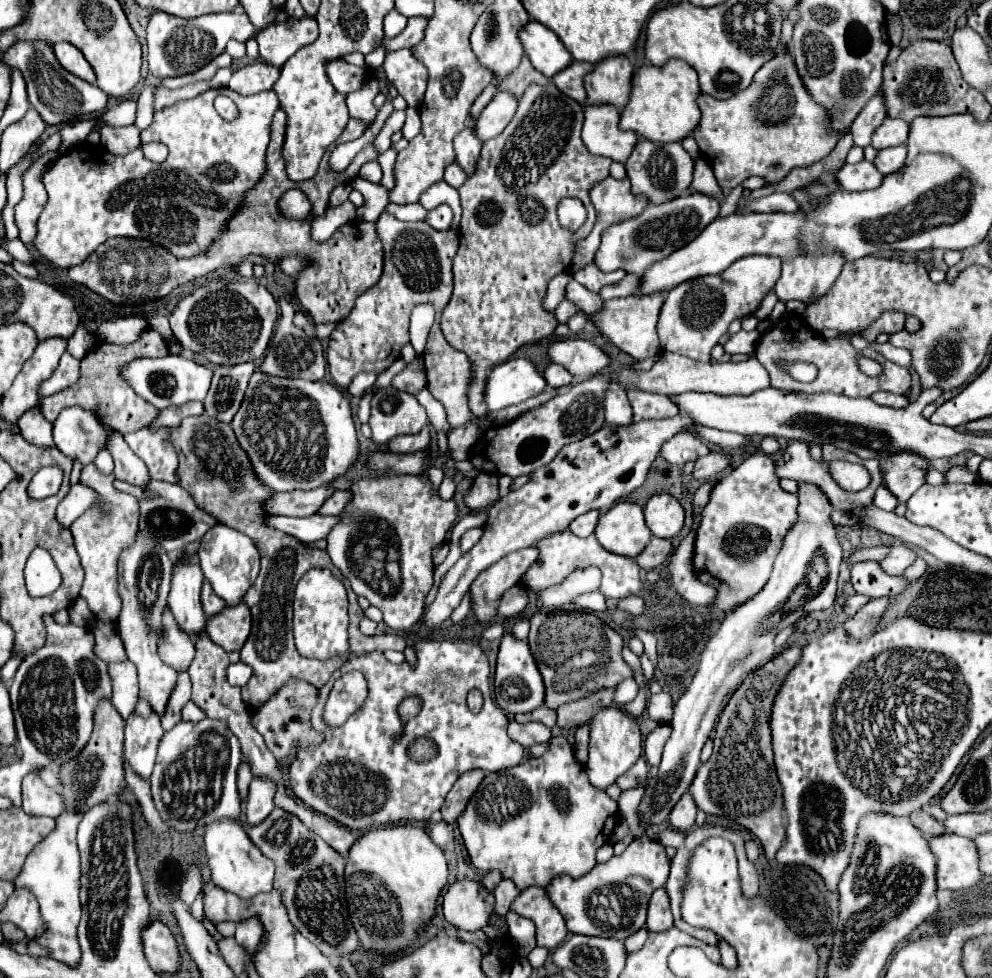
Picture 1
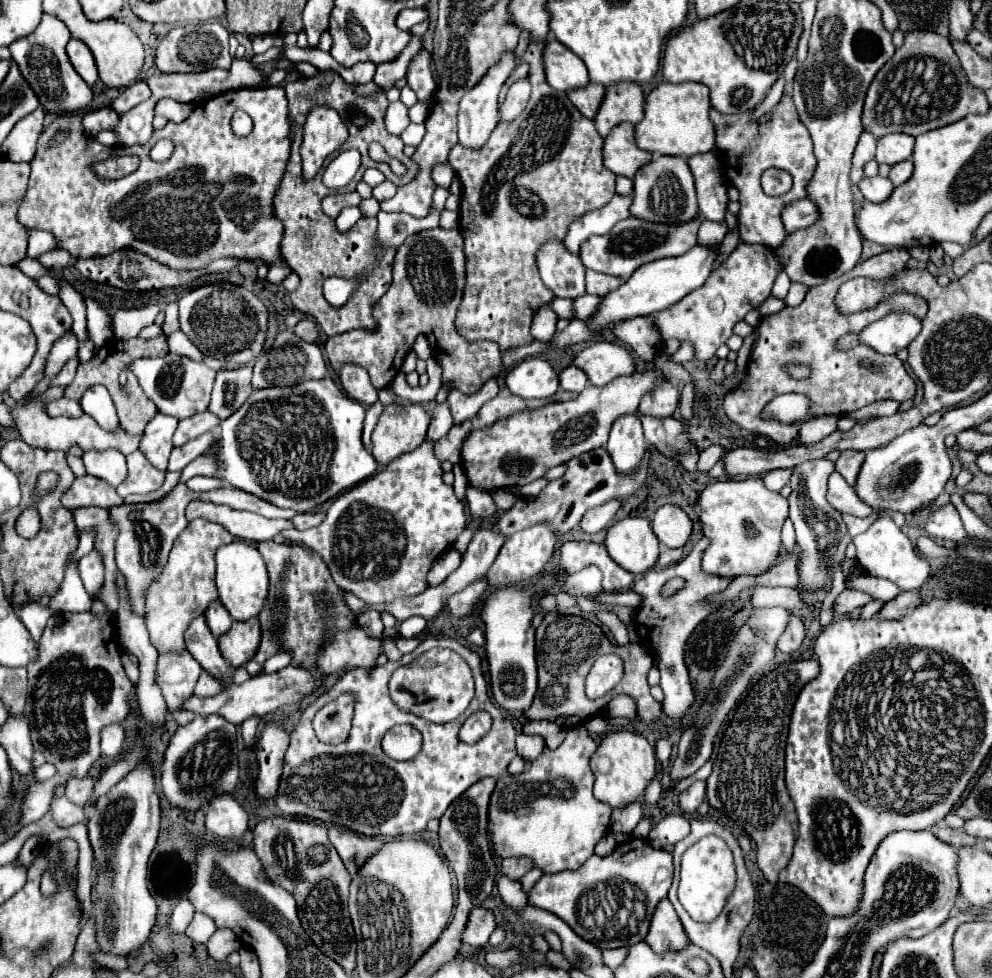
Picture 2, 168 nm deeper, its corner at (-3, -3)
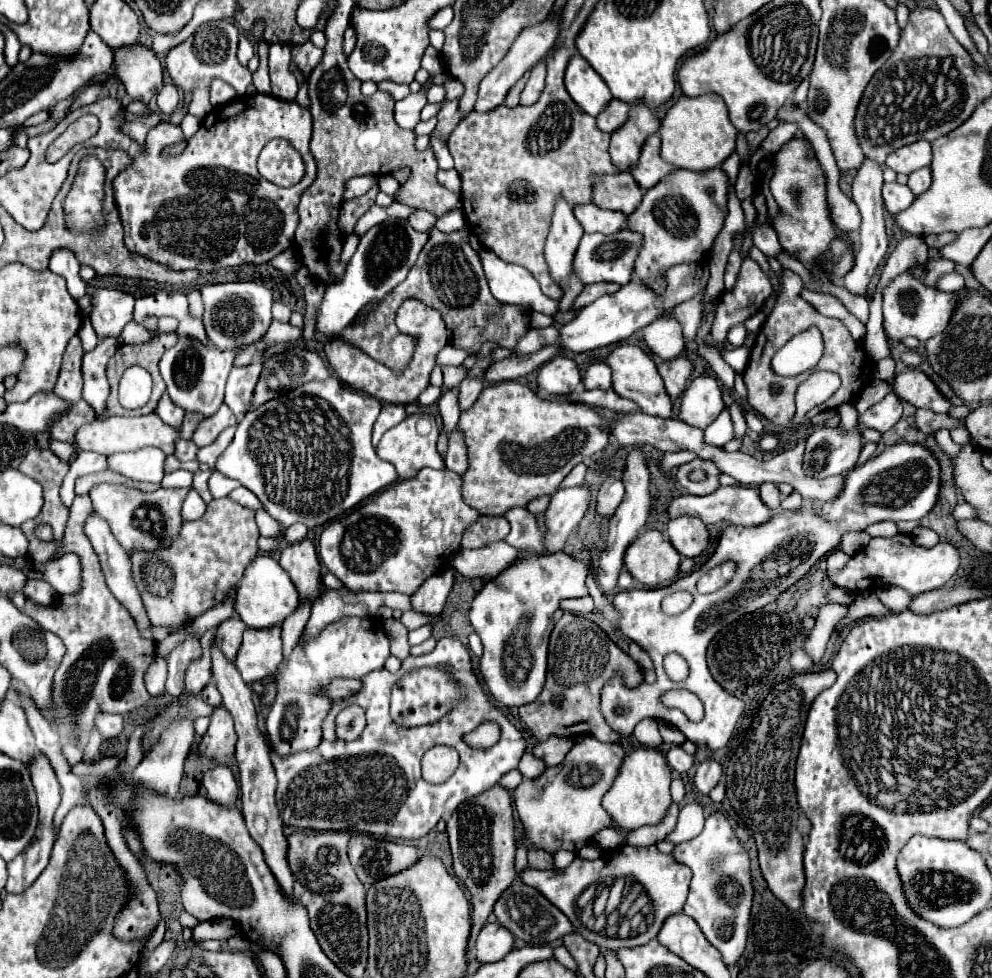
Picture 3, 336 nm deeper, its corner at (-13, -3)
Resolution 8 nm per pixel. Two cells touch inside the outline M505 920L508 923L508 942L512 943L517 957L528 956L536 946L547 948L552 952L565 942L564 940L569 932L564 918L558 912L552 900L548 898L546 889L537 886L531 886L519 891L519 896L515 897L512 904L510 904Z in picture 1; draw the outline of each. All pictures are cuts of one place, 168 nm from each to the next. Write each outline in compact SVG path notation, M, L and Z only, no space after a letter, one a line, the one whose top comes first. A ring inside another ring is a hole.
M531 886L519 891L519 896L513 899L509 911L530 919L535 924L537 946L551 952L562 945L568 936L564 918L544 888Z
M508 911L505 920L508 923L508 942L514 947L517 957L526 957L537 946L535 924L526 917Z

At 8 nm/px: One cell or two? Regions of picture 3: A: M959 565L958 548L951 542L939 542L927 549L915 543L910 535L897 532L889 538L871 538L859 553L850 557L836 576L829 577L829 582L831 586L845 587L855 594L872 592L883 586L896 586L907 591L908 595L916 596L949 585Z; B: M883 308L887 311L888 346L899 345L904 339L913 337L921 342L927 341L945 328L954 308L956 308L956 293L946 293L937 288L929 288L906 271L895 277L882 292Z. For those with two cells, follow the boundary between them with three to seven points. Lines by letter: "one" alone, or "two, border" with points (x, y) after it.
A: one
B: one

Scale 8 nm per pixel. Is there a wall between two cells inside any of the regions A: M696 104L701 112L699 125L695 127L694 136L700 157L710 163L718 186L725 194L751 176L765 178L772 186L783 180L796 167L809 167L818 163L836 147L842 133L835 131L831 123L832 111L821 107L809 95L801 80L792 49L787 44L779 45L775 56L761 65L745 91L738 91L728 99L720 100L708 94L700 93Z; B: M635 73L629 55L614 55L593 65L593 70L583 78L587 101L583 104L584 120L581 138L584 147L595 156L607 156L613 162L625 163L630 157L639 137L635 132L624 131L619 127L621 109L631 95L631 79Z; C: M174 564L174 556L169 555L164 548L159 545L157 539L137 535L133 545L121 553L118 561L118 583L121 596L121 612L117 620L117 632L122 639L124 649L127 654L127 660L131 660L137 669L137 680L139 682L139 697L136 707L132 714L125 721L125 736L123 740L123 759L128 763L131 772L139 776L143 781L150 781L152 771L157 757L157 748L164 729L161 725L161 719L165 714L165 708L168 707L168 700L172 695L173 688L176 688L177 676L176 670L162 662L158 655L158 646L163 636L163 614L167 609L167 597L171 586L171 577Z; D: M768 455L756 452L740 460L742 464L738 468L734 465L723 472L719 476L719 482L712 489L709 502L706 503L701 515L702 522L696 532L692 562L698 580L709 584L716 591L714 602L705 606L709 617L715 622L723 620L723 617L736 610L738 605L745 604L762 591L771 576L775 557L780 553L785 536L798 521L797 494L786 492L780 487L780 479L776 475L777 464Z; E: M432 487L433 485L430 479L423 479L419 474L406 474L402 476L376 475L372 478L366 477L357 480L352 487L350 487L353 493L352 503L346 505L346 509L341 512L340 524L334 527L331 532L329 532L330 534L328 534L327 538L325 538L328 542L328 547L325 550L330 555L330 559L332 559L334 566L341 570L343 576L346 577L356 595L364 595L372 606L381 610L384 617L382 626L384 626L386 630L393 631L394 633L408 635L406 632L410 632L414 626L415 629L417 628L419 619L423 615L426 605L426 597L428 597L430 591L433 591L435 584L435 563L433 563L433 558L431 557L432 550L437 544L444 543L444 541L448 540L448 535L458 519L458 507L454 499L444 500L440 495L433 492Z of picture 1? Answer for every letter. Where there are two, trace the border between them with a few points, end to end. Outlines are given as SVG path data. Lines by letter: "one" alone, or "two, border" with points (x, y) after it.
A: one
B: two, border (587, 101), (591, 103), (611, 103), (620, 109)
C: two, border (140, 698), (144, 699), (161, 718)
D: one
E: one

